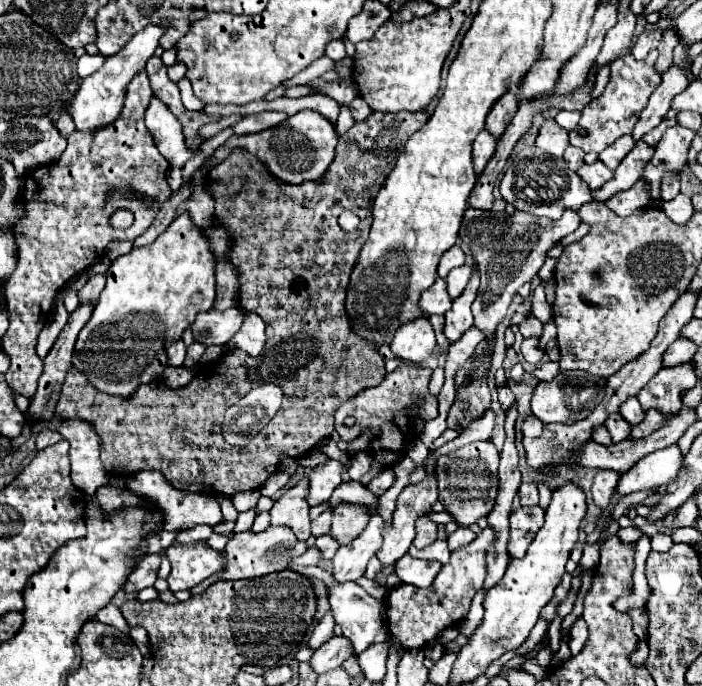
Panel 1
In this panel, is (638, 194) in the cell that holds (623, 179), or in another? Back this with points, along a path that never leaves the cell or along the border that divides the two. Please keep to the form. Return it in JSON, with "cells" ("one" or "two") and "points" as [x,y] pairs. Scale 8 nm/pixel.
{"cells":"two","points":[[605,202],[606,200],[608,200],[608,198],[612,198],[614,194],[629,190],[641,177],[643,177]]}

